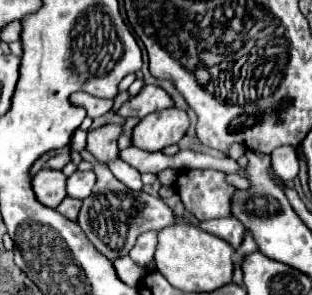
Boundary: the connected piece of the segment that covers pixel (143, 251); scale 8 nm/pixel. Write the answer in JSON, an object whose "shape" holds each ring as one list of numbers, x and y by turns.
{"shape":[[151,230,151,232,143,232,139,234,135,246,131,248,129,256,139,264,139,266,149,266,151,260,153,260,153,254,155,254,155,246,157,246,157,232]]}

